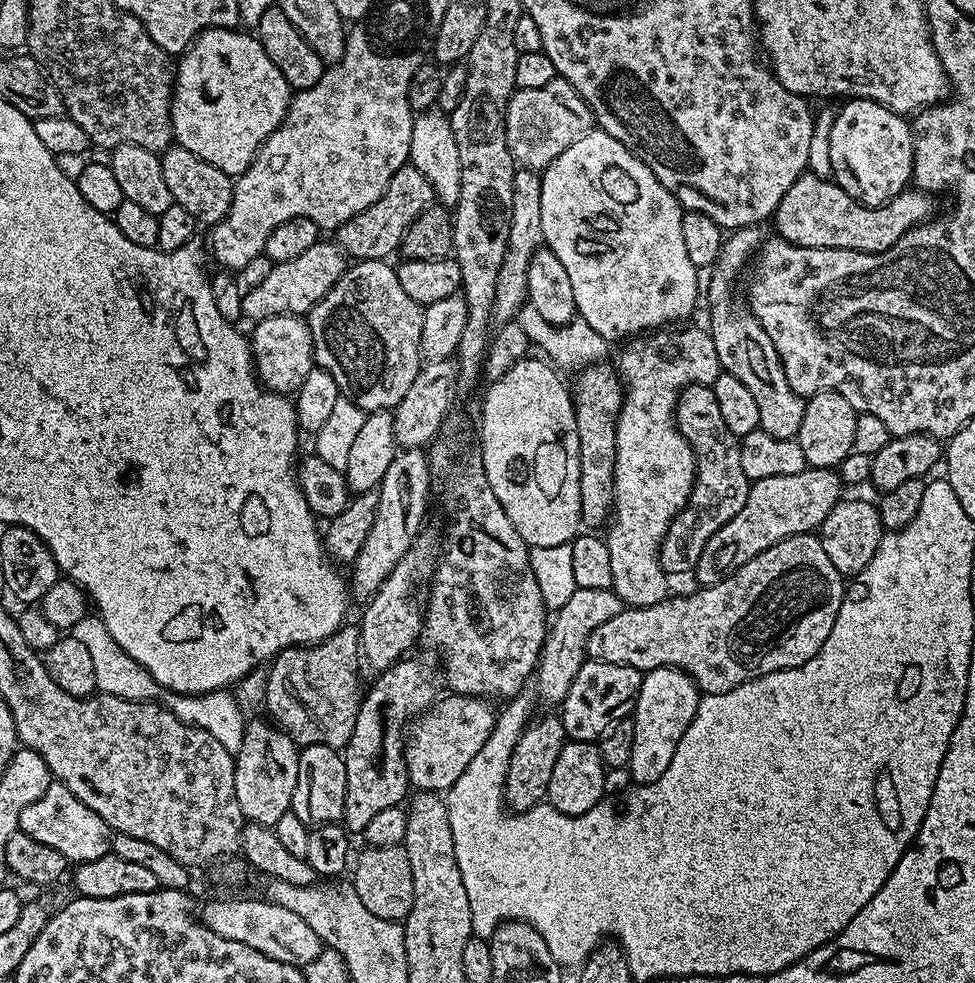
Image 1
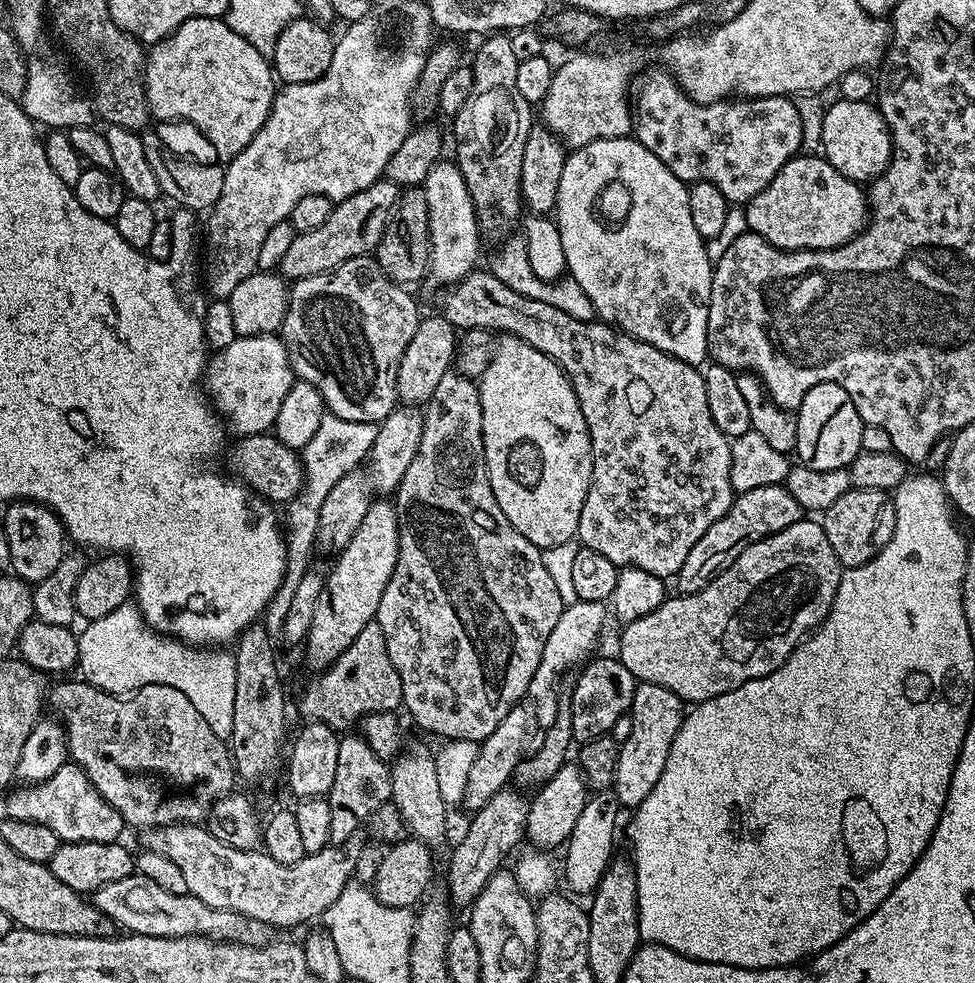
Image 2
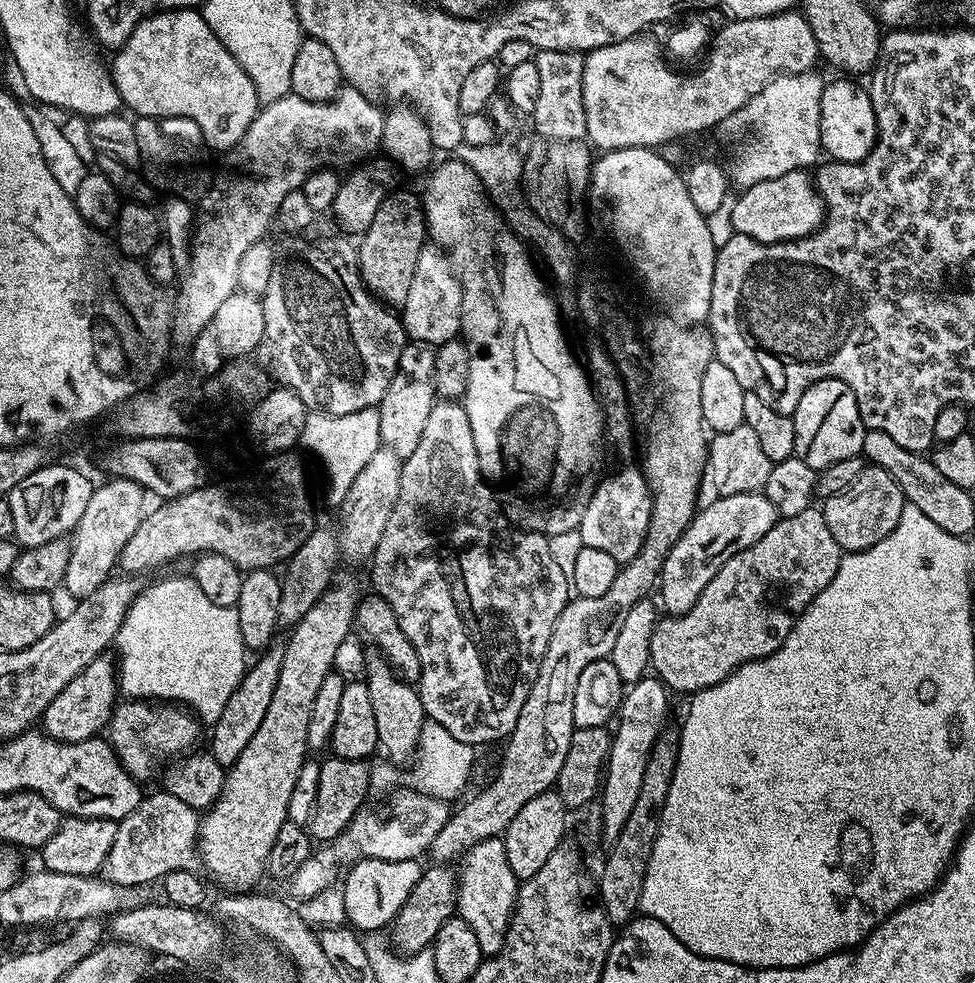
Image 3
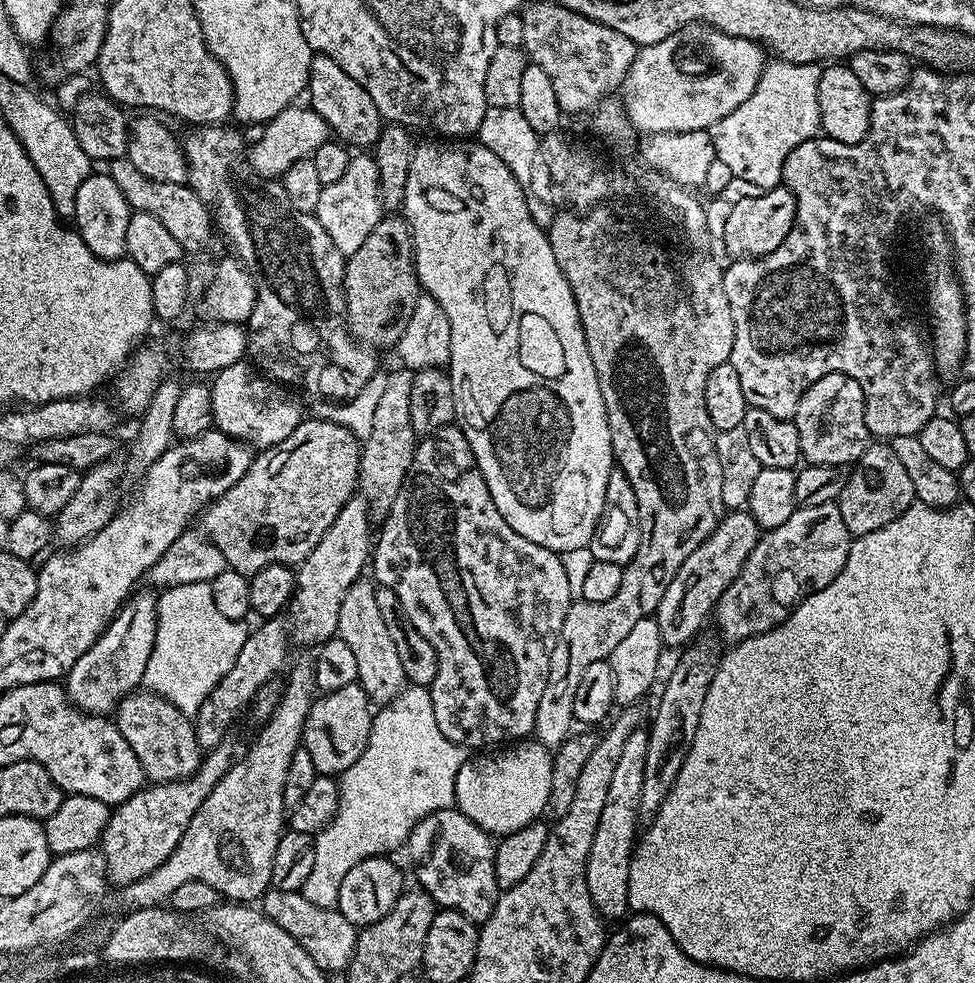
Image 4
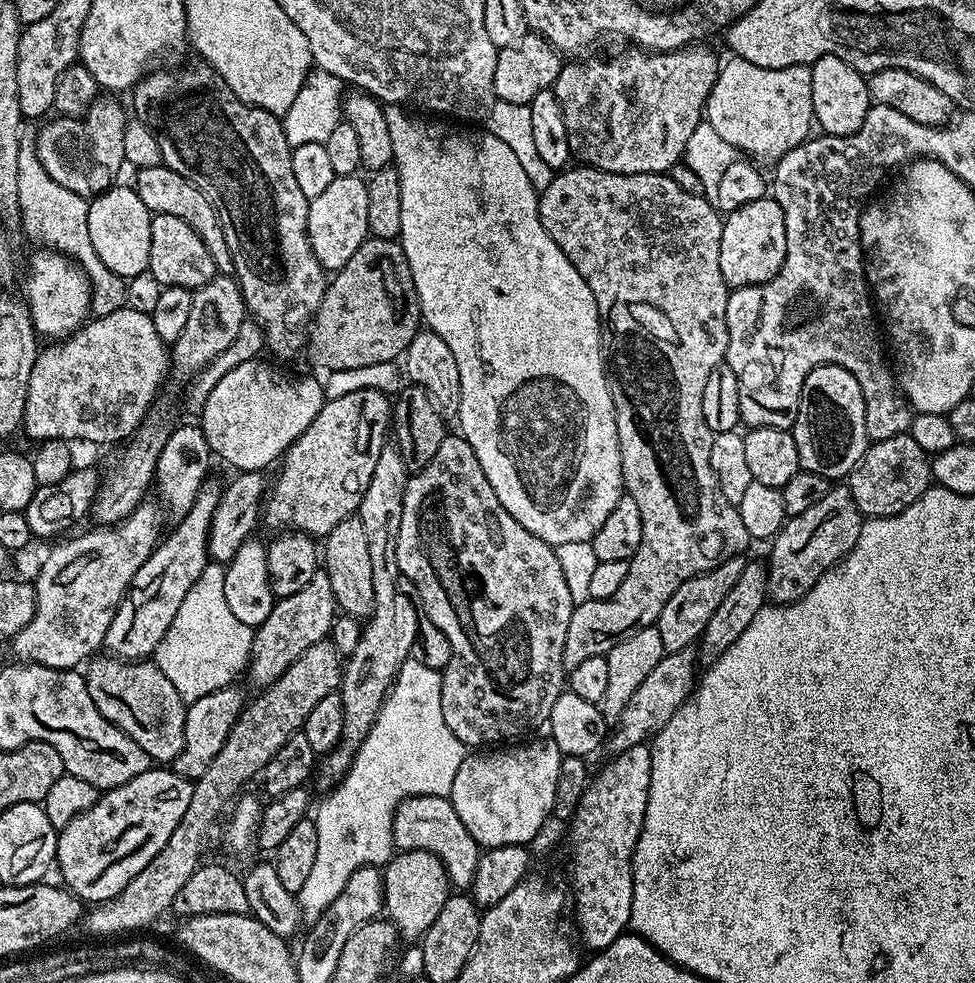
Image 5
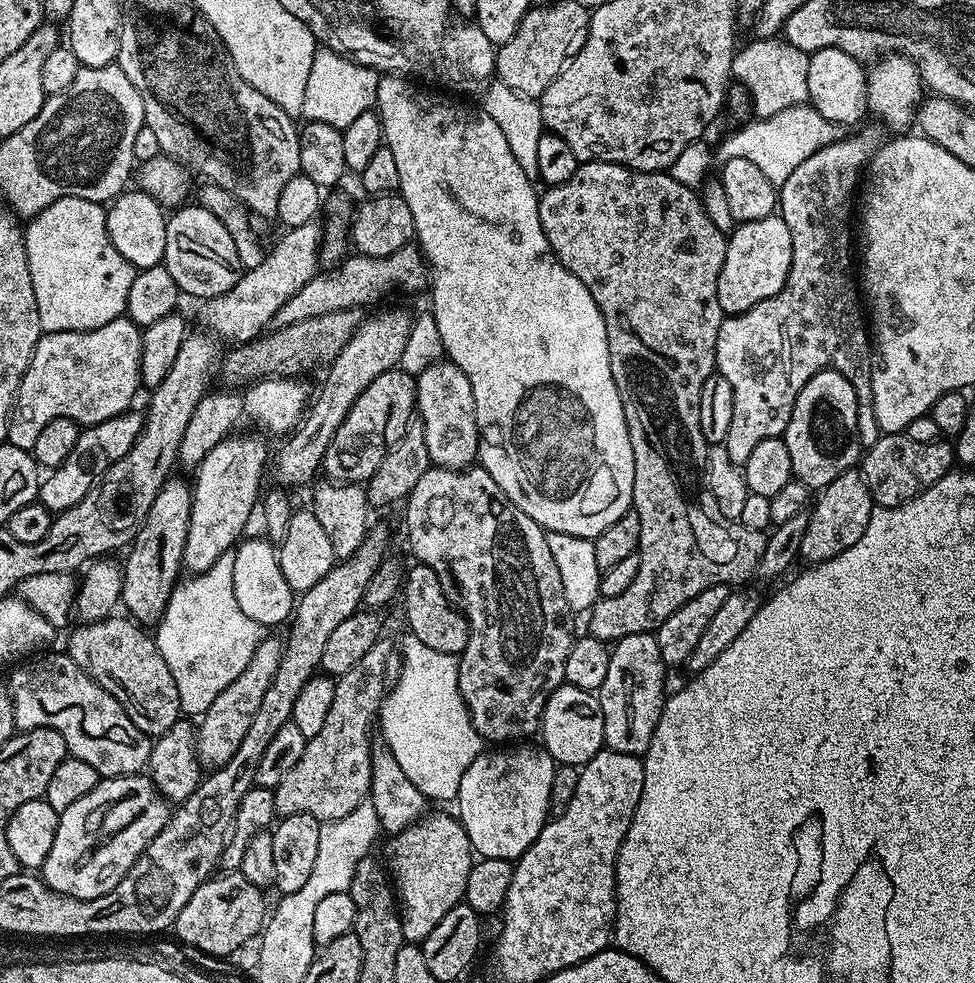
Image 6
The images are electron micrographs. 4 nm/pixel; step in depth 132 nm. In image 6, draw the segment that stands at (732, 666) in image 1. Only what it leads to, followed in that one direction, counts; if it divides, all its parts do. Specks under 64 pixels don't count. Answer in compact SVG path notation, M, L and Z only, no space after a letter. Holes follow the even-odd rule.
M859 471L843 472L834 482L819 489L808 515L806 534L802 534L799 559L805 565L821 564L854 546L870 522L872 495Z

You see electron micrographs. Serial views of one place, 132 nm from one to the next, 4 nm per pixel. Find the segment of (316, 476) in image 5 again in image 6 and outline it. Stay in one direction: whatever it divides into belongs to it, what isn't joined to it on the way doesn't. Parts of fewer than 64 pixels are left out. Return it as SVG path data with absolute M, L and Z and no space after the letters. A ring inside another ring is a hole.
M400 367L378 374L362 394L350 406L346 418L334 434L332 446L326 450L322 472L329 481L341 484L363 485L372 477L374 470L382 466L382 458L403 438L408 423L416 412L416 377L404 372Z

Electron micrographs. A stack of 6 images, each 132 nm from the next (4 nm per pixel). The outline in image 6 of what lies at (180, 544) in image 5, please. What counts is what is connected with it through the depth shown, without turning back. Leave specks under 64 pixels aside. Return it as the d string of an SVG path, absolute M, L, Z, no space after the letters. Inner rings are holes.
M233 434L227 436L195 469L196 480L192 484L192 509L190 510L190 522L188 523L188 537L186 538L186 550L184 551L183 567L189 573L199 574L210 570L218 558L229 555L237 547L238 541L245 535L244 527L252 520L252 511L257 511L258 501L262 496L260 479L266 476L266 469L270 464L270 448L263 444L256 436L239 436Z

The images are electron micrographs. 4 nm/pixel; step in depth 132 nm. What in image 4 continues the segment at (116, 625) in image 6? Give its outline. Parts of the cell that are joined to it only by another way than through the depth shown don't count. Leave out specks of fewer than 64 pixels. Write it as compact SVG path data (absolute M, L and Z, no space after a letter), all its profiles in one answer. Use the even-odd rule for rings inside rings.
M147 690L123 696L114 709L116 728L130 742L145 777L153 784L186 780L200 768L202 749L196 737L196 725L170 702Z

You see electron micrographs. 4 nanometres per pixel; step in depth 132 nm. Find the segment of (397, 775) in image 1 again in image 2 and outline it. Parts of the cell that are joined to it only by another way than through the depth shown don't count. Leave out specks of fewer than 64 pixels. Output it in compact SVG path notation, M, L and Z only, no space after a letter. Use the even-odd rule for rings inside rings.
M344 734L340 736L340 745L338 746L338 767L334 774L334 786L330 786L330 790L327 794L327 800L330 802L330 841L333 845L344 844L348 840L353 839L357 835L355 833L360 828L360 823L362 825L372 816L377 809L387 805L392 798L392 770L391 767L385 761L378 758L378 754L374 754L374 750L370 750L370 746L364 741L363 735L356 734L356 736L348 736L352 734Z

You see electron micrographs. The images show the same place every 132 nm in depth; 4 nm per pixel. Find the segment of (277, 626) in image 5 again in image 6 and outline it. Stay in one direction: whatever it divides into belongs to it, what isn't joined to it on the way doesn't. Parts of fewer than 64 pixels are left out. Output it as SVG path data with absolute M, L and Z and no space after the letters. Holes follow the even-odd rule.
M266 638L254 652L254 658L250 660L250 666L242 670L242 674L199 717L196 733L196 758L200 761L200 767L204 770L215 770L222 767L238 750L242 738L250 730L250 722L254 722L254 714L258 714L258 706L262 706L262 698L266 698L266 690L274 682L274 676L278 674L278 662L284 653L284 645L278 639Z

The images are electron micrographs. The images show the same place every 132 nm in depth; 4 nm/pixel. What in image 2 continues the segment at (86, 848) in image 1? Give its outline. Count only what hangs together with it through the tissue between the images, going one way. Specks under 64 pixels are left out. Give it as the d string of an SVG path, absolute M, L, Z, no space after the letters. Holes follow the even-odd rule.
M71 762L62 765L41 784L20 786L17 792L9 791L6 799L3 815L7 819L50 826L62 842L116 842L126 831L122 814L118 814L102 794L98 794L90 778L86 778L84 771Z

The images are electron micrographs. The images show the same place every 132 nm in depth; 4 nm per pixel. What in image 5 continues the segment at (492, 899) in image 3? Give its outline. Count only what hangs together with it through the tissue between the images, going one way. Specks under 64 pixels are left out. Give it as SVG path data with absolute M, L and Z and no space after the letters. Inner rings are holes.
M411 796L394 810L392 842L399 851L428 851L441 860L448 875L449 885L456 890L471 889L478 858L482 851L475 838L462 826L458 810L446 796Z

